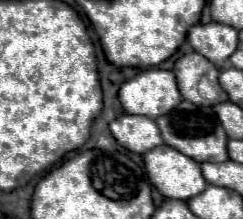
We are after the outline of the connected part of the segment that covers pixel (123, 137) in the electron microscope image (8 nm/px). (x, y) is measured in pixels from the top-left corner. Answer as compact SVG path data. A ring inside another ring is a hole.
M123 113L109 125L109 129L119 145L123 145L125 149L139 153L139 155L143 155L149 149L159 147L163 143L157 123L143 115Z

